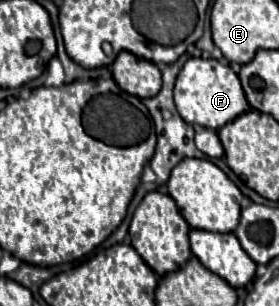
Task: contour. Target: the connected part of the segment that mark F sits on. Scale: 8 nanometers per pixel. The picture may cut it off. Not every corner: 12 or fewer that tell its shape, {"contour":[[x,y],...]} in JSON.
{"contour":[[190,58],[176,78],[184,122],[212,130],[250,110],[240,78]]}

